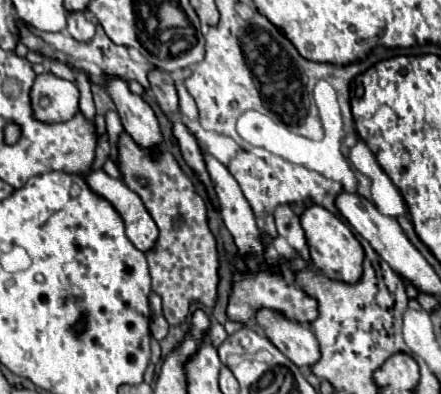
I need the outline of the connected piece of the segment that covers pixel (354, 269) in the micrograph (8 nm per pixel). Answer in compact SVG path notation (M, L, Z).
M309 206L305 214L301 216L301 226L307 234L307 242L309 242L315 268L321 270L331 280L339 280L345 284L357 284L363 274L365 252L359 240L355 238L355 234L351 232L351 228L343 220L339 220L335 214L321 210L321 206Z

